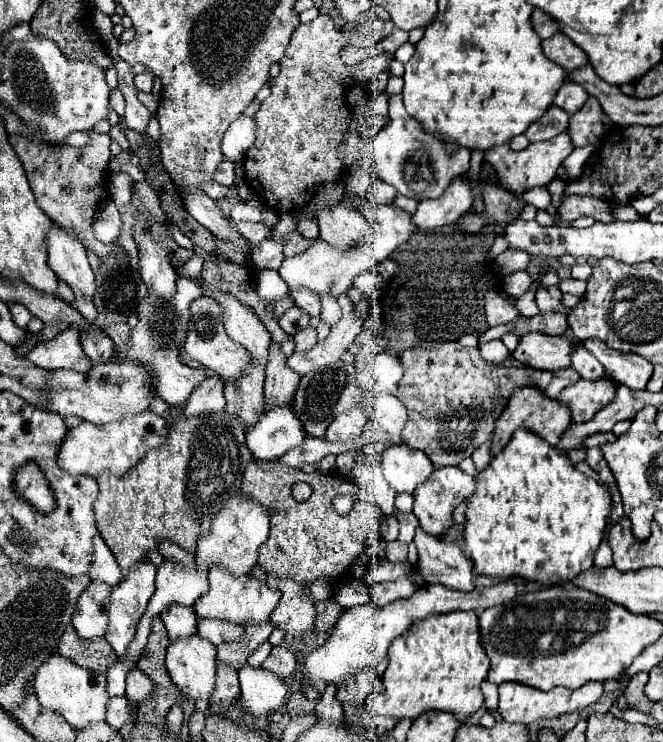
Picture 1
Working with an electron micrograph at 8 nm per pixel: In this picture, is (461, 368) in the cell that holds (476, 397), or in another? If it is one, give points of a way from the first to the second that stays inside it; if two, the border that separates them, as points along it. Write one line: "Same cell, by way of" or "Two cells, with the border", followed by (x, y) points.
Same cell, by way of (467, 381)

